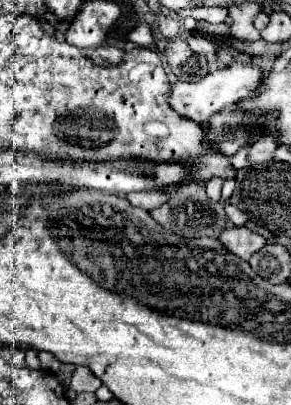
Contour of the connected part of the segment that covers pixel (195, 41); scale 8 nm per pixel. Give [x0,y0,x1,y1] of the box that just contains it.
[187,35,216,61]

